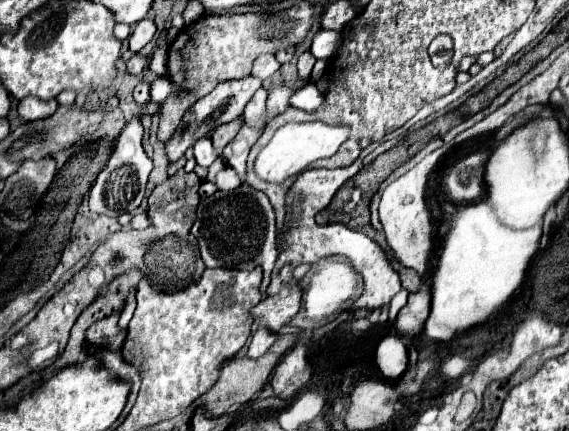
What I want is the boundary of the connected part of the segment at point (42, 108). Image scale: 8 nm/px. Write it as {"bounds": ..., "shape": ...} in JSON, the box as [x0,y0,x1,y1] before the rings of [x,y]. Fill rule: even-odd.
{"bounds":[18,96,58,122],"shape":[[[26,96],[18,104],[18,114],[30,122],[30,120],[40,120],[54,114],[56,108],[58,108],[56,100],[38,100],[36,96]]]}

